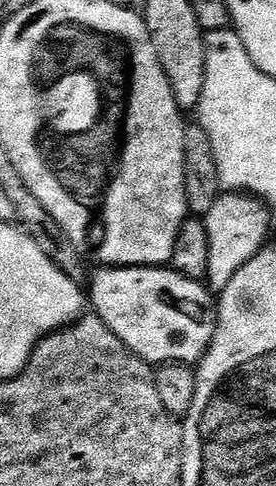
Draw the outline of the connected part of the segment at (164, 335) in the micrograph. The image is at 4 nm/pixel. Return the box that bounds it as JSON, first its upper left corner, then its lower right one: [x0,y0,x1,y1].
[90,266,217,364]

